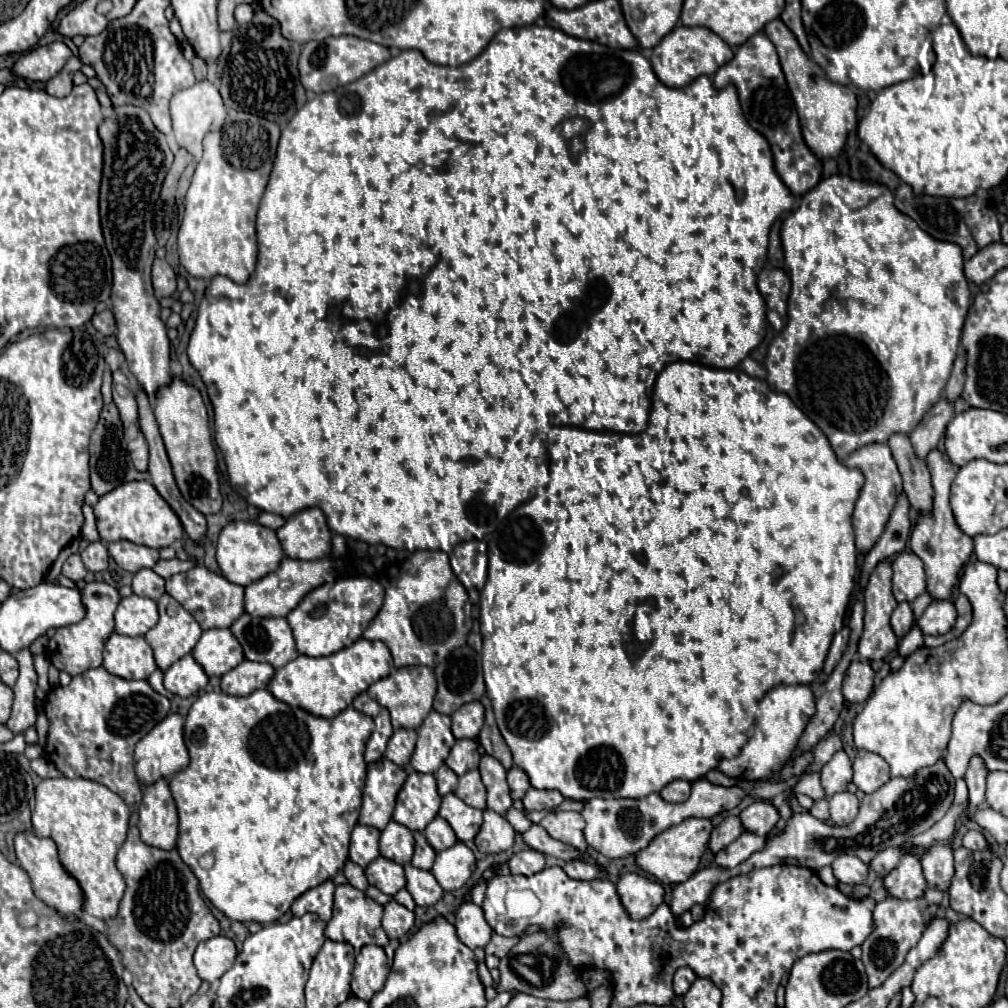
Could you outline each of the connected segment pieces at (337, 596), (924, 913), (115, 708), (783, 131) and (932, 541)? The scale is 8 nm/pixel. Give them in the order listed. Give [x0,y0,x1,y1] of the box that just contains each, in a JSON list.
[[288,576,384,656],[862,888,942,988],[44,666,172,806],[714,32,822,196],[910,450,974,600]]

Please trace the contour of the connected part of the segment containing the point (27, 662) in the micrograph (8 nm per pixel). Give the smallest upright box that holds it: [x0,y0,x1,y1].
[6,650,36,734]

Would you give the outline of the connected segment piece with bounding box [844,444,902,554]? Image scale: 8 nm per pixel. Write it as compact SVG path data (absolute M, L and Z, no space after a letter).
M868 444L868 446L852 452L844 464L848 468L860 468L866 478L860 498L854 508L854 518L852 518L854 532L856 532L856 548L866 554L866 552L870 552L870 548L876 544L876 540L884 532L884 526L896 504L896 498L902 492L902 478L900 478L896 460L894 460L888 444Z

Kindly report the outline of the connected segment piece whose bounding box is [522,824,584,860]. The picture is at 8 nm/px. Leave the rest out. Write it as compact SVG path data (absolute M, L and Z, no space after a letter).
M532 824L526 832L522 832L522 840L532 848L542 854L560 858L560 860L572 860L572 858L582 858L584 854L578 850L572 850L572 846L558 842L548 836L548 832L540 824Z

